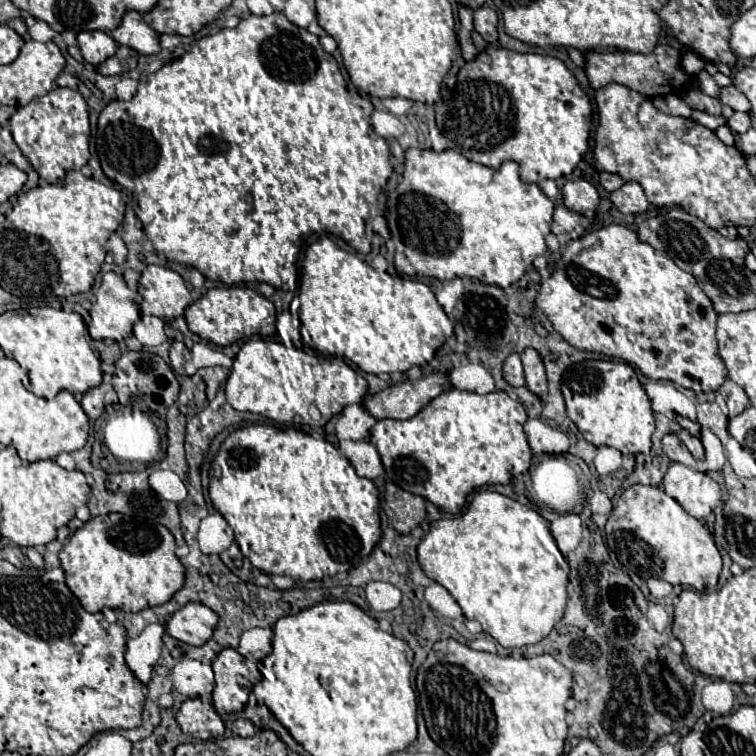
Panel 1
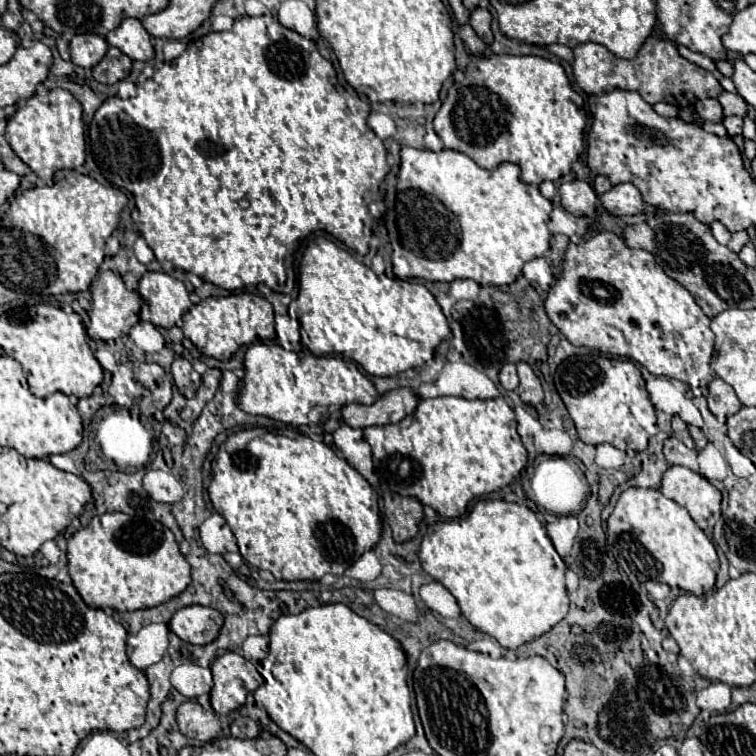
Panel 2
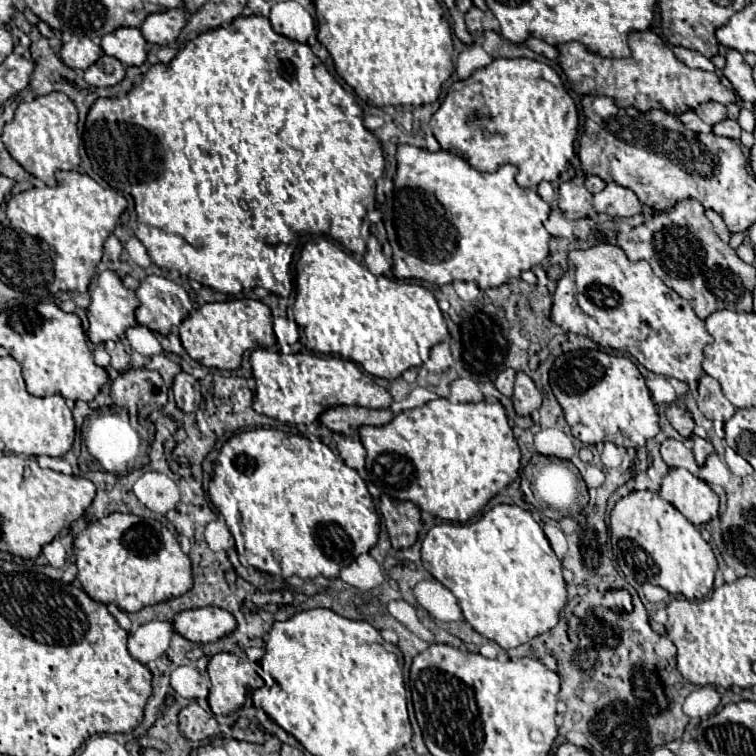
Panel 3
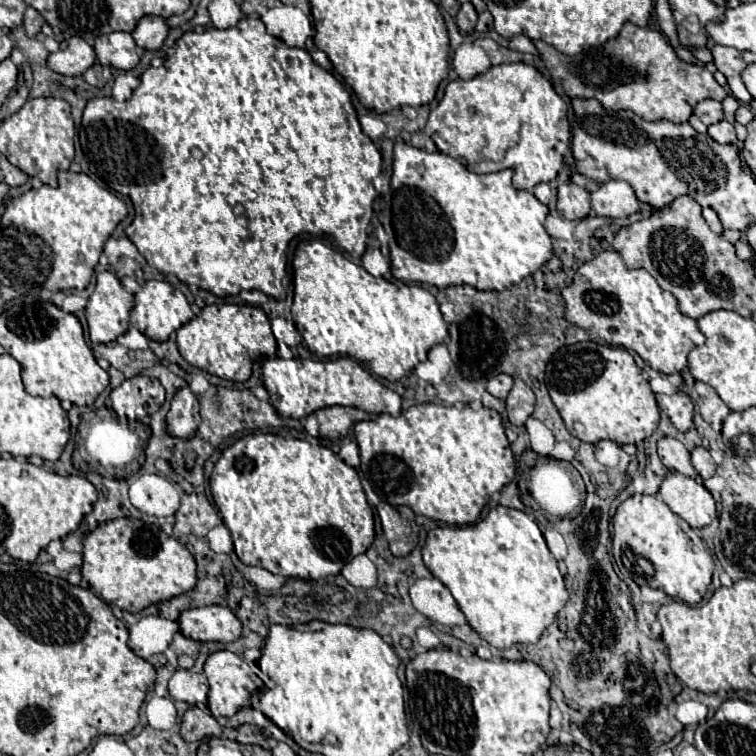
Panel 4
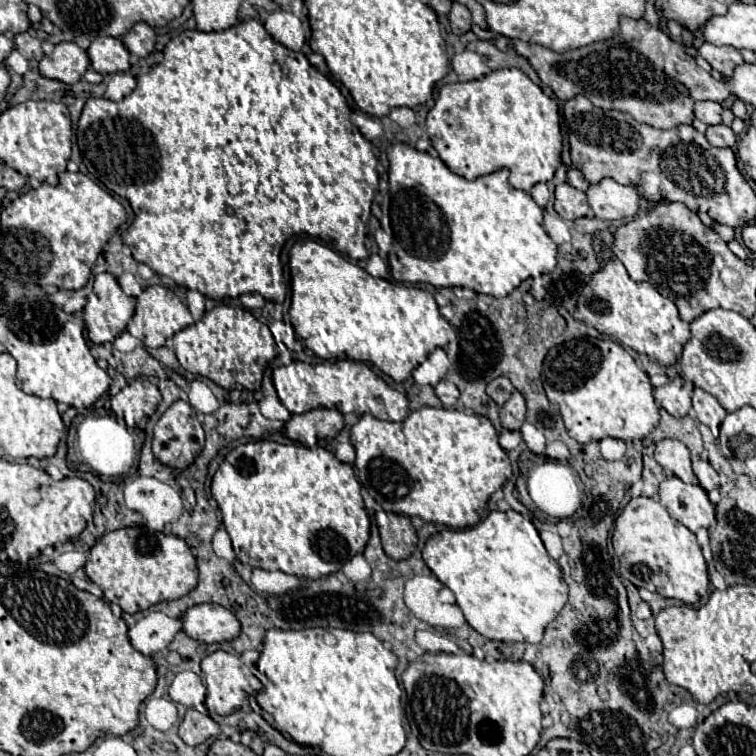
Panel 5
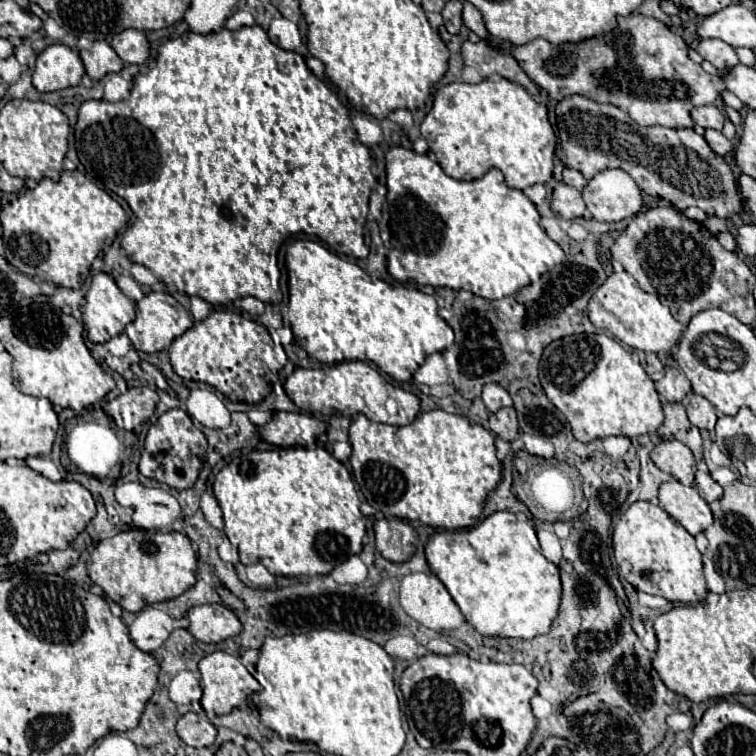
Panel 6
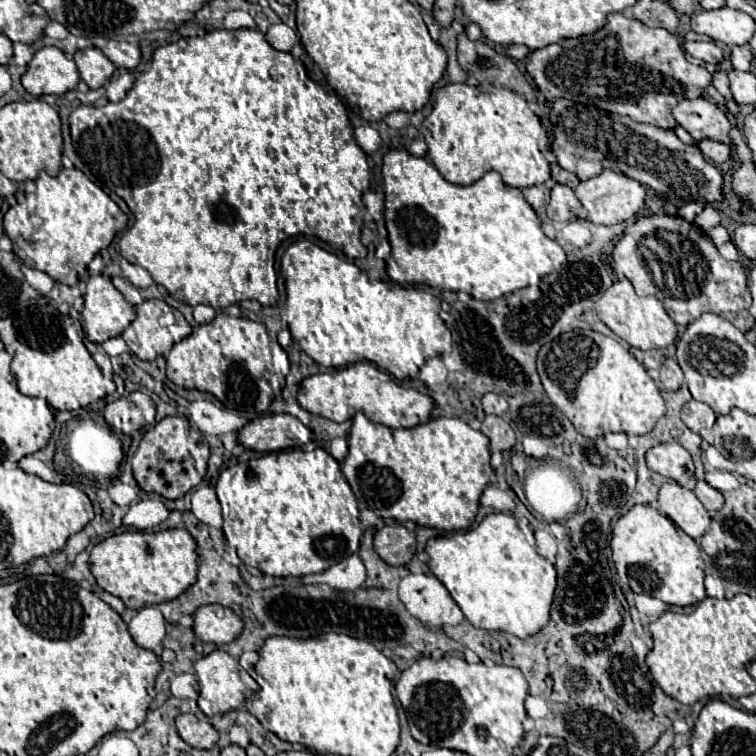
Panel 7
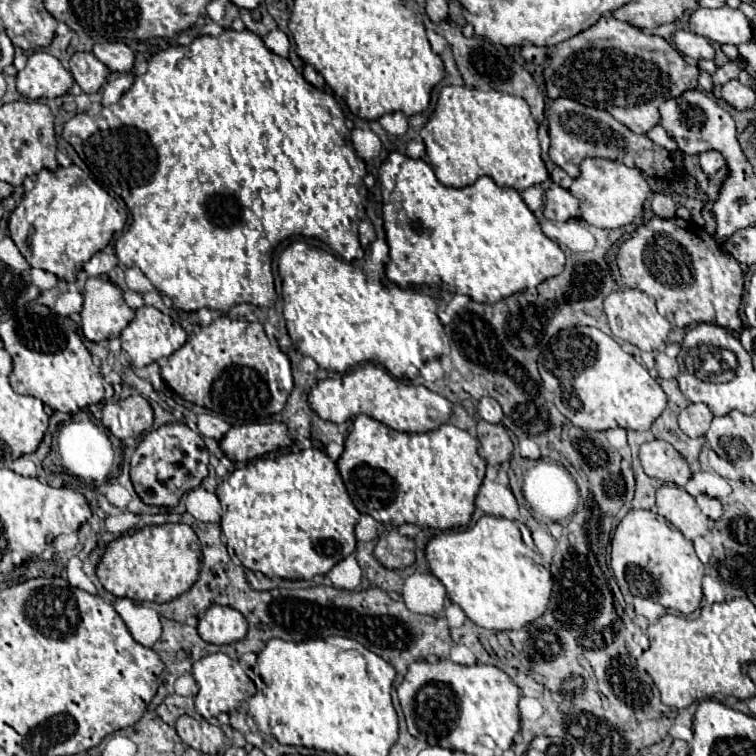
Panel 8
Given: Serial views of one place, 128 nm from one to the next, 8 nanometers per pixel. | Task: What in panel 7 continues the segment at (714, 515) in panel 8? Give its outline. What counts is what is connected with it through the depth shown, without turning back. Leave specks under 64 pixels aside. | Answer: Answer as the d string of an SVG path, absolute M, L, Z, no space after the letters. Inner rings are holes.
M698 480L694 492L700 498L700 502L706 506L706 510L720 510L722 504L724 504L722 492L718 492L716 488L712 488L706 480Z

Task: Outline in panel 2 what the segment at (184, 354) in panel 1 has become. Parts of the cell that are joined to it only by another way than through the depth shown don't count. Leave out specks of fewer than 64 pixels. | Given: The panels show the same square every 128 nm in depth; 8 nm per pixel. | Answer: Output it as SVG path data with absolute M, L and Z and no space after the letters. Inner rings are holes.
M176 354L176 360L172 362L172 376L174 376L174 382L176 382L178 390L186 398L192 398L196 394L198 384L200 384L200 376L192 368L192 364L180 354Z

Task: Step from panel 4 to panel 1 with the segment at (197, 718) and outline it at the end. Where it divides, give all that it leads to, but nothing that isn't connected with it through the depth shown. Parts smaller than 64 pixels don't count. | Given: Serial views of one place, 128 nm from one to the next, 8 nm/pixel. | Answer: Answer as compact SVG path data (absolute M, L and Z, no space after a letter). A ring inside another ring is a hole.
M200 698L186 700L176 714L176 722L180 724L182 732L200 740L210 740L224 734L222 718L212 704L204 704Z

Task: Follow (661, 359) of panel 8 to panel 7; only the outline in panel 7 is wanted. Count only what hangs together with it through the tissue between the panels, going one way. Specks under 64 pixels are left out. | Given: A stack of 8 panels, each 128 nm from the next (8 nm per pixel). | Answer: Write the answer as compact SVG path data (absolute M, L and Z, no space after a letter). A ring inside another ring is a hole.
M666 358L660 368L660 384L666 392L676 392L684 384L684 374L674 358Z

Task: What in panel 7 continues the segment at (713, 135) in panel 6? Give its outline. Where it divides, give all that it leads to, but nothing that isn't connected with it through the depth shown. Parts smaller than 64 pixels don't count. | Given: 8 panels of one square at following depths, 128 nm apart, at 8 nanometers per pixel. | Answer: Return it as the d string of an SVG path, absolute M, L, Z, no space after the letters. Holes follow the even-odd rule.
M706 138L706 140L702 140L702 142L698 144L698 148L700 148L702 154L704 154L710 162L714 162L714 164L722 164L722 162L726 162L728 156L730 156L730 146L724 144L724 142L718 142L718 140Z

